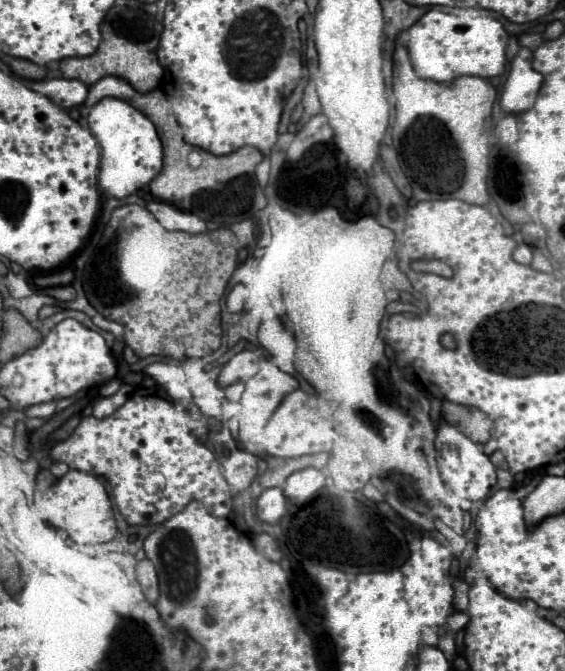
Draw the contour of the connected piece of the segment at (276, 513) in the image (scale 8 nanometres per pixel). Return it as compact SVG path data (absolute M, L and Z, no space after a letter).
M269 488L257 498L257 516L263 522L275 524L281 520L281 516L287 510L285 496L281 494L281 488Z

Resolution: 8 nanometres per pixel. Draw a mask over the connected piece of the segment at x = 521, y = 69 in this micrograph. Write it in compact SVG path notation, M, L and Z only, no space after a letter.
M521 48L513 58L501 94L501 108L505 112L525 112L533 106L543 78L533 70L531 60L533 52L529 48Z

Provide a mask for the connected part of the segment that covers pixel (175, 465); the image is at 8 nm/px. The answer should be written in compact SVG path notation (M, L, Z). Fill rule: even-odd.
M135 392L129 400L111 416L97 420L85 416L73 434L53 446L53 460L69 464L69 468L89 472L93 476L105 476L119 512L131 526L157 526L181 512L191 500L199 500L213 516L227 518L233 506L229 484L221 474L221 466L215 454L201 444L187 424L185 414L177 410L173 400ZM151 472L161 472L167 480L165 488L155 494L147 494L143 480Z

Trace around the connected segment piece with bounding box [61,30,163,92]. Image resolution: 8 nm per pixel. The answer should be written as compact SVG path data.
M113 30L103 32L103 42L101 42L101 46L97 48L95 54L85 56L85 58L65 58L65 60L61 60L61 72L63 72L65 78L77 78L77 80L85 82L87 86L95 84L103 76L119 76L119 78L125 78L137 92L155 90L159 86L161 78L163 78L163 68L157 60L155 50L151 50L143 42L131 42L131 40L119 36Z

